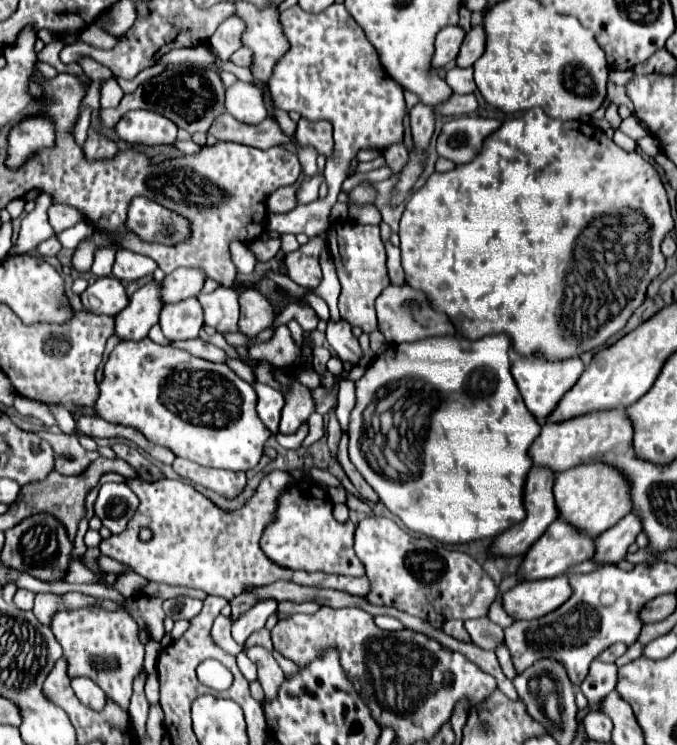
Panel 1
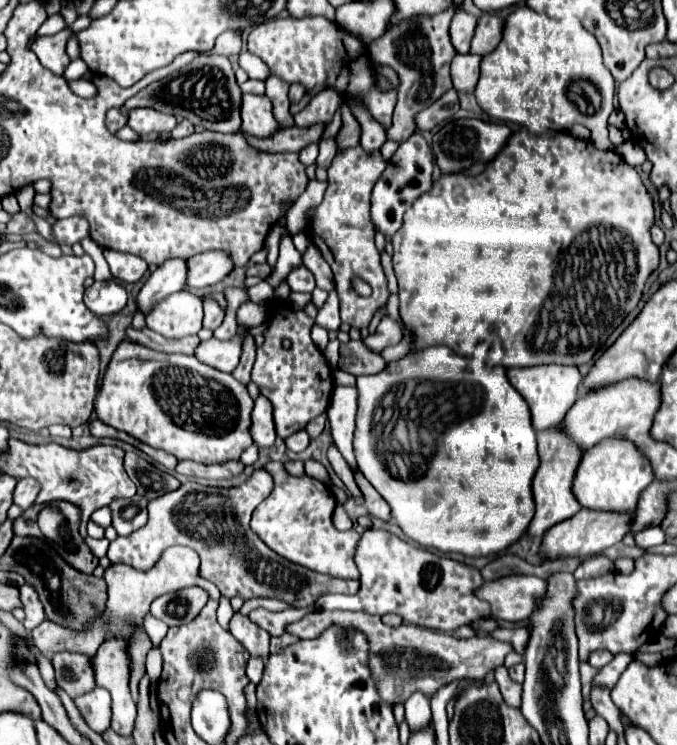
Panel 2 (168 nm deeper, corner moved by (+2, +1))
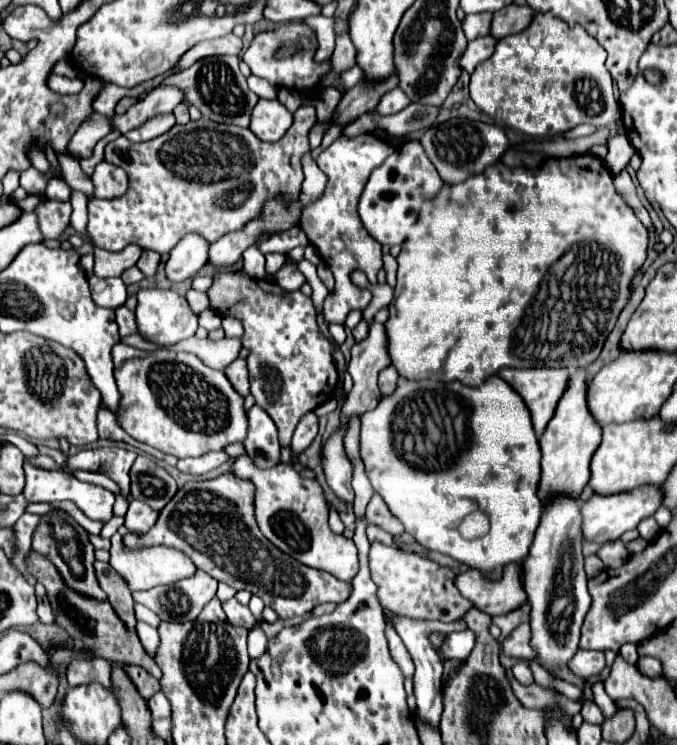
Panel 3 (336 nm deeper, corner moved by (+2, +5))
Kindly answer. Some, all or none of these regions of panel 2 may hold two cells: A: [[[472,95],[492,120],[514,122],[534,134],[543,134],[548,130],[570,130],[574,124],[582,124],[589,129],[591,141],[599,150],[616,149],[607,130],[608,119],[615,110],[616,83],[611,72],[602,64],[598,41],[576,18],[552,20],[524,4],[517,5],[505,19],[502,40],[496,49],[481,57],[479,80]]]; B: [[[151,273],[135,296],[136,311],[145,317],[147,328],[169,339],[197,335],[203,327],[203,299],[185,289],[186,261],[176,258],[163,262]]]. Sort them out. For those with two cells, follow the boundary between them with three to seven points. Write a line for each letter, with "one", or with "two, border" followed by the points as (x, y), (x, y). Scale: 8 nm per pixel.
A: one
B: two, border (184, 289), (180, 289), (162, 299), (144, 316)

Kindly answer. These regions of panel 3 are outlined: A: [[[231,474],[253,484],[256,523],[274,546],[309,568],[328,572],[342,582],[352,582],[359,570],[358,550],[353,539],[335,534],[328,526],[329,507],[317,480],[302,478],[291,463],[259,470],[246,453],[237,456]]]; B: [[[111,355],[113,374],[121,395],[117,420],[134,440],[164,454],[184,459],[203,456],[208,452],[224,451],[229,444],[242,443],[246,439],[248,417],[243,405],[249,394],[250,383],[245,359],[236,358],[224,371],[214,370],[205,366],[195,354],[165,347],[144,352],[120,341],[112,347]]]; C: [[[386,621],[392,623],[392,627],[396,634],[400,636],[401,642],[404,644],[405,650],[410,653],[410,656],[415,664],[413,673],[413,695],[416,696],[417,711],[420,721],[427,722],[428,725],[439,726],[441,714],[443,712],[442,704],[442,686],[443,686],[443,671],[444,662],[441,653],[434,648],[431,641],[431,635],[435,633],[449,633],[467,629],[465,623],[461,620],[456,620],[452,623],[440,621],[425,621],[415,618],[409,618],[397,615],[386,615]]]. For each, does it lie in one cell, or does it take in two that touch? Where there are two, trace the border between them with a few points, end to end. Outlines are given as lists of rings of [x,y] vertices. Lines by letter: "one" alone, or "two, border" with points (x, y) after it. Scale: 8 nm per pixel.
A: one
B: two, border (223, 371), (231, 385), (244, 398)
C: one

